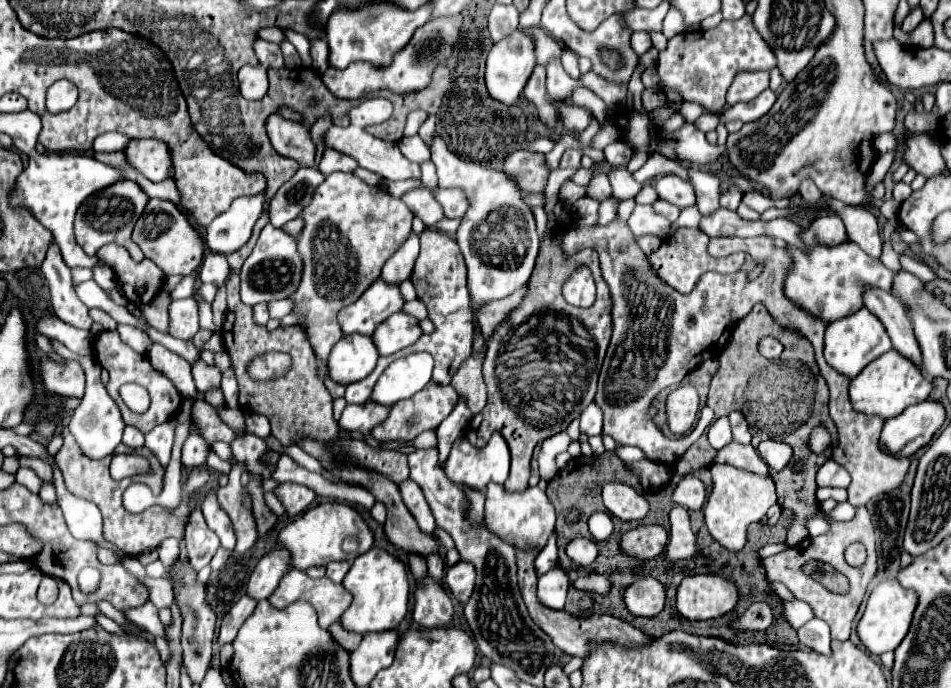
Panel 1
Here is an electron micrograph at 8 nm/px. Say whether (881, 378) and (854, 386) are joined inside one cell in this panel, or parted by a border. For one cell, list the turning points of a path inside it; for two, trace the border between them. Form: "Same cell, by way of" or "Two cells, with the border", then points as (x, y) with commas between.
Same cell, by way of (874, 391)

